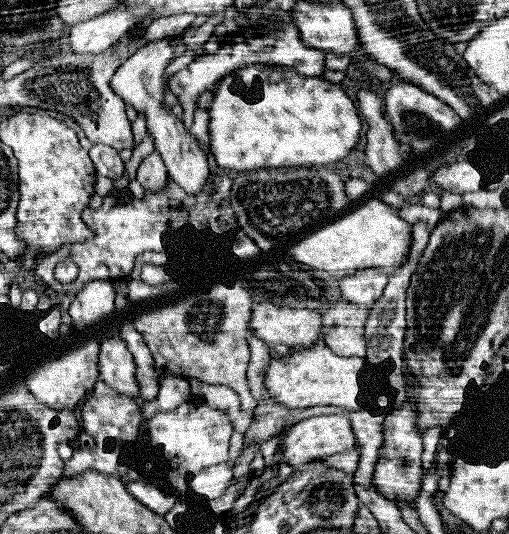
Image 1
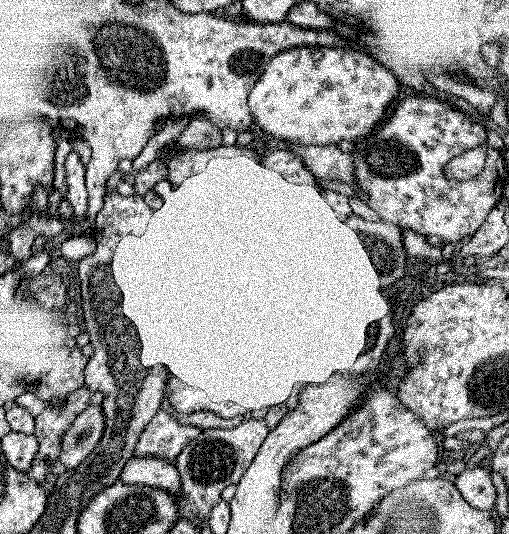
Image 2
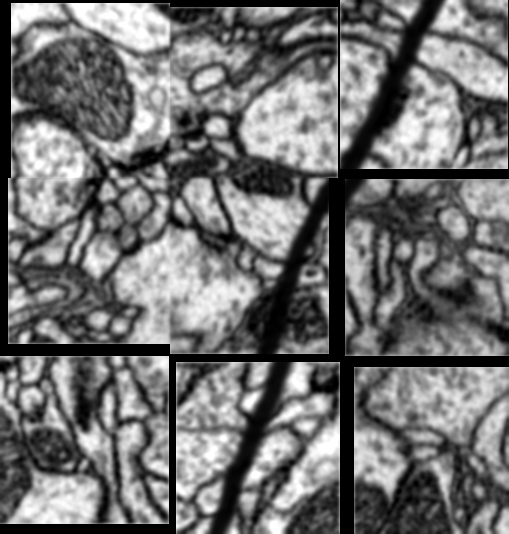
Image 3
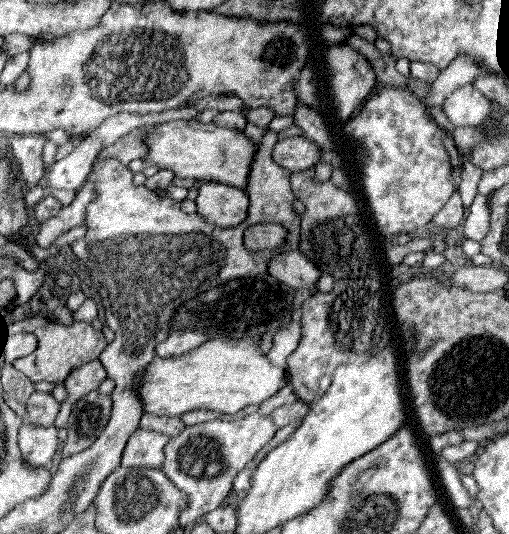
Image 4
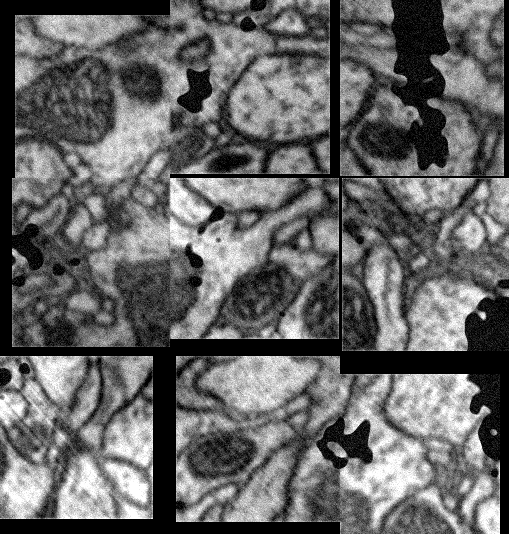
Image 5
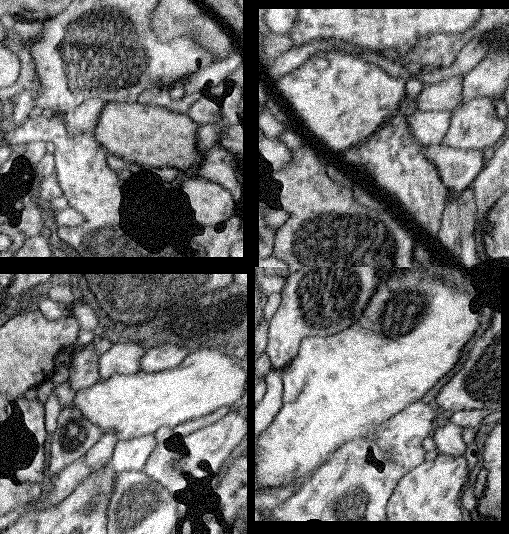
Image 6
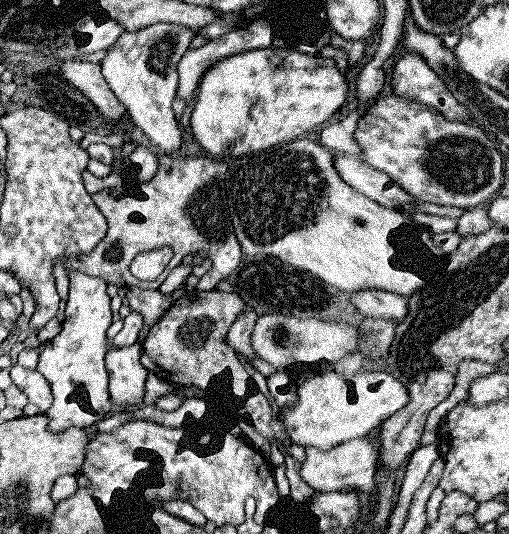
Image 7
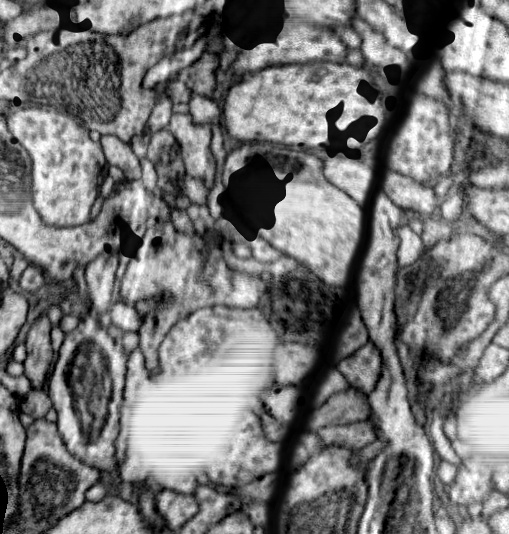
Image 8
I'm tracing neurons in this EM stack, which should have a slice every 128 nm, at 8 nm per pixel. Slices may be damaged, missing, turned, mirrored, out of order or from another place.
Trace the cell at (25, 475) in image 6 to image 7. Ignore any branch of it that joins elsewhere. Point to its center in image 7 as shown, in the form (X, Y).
(29, 381)

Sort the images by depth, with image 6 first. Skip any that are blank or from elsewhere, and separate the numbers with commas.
6, 4, 2, 5, 3, 8, 1, 7

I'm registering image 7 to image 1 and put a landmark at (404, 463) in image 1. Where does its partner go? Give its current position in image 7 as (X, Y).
(398, 460)

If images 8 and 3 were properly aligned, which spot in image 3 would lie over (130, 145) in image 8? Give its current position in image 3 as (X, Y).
(141, 161)

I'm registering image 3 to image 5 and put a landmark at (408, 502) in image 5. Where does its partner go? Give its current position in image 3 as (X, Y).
(416, 496)

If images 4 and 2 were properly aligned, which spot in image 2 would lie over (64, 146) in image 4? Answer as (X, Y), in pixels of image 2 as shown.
(66, 137)

